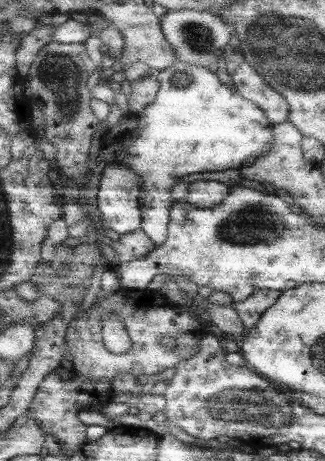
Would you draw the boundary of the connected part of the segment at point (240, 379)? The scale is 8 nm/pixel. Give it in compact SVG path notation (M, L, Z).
M214 329L203 332L202 339L199 345L198 354L188 360L182 360L175 367L175 375L168 383L164 397L167 401L165 416L171 421L174 426L177 426L182 431L202 440L210 440L210 438L218 438L218 436L226 436L243 440L245 438L244 428L230 428L228 422L216 420L208 408L206 402L228 390L228 388L262 388L268 390L268 382L262 378L258 372L252 372L248 368L240 368L240 366L232 366L228 363L227 353L222 348L222 342L218 340L218 333Z

